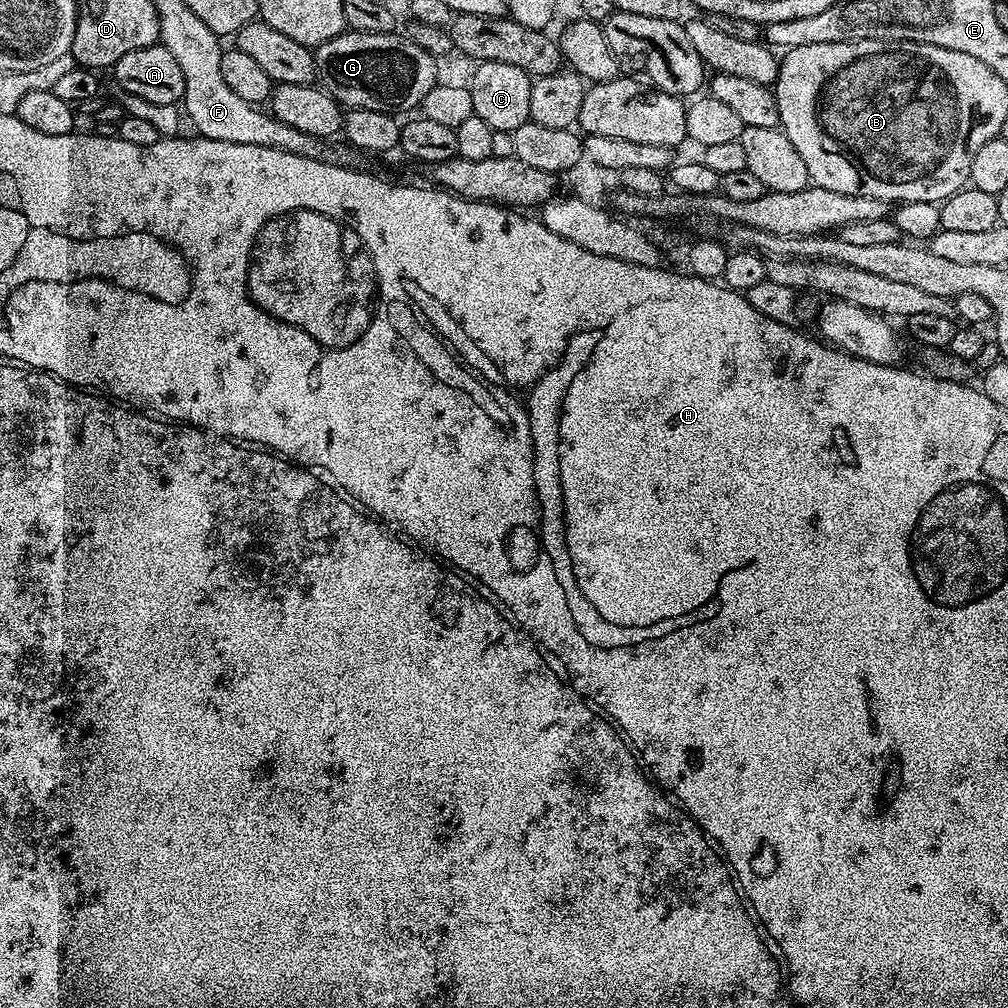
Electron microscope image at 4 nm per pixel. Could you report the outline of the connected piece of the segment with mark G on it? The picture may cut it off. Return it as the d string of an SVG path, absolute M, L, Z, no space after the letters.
M345 30L330 38L330 42L319 44L314 50L316 75L324 91L348 110L361 108L401 114L407 108L419 109L422 98L438 83L438 60L407 35L396 35L395 31Z

